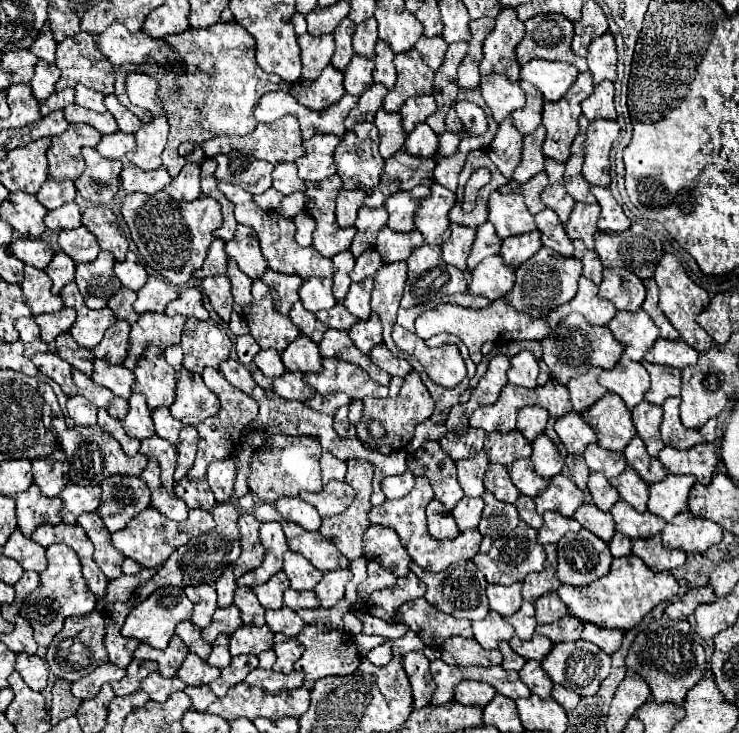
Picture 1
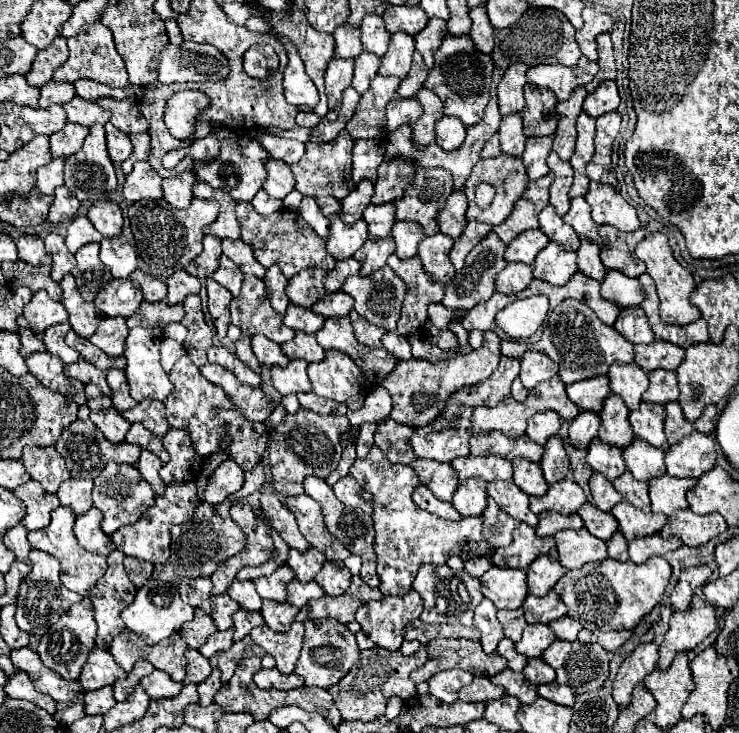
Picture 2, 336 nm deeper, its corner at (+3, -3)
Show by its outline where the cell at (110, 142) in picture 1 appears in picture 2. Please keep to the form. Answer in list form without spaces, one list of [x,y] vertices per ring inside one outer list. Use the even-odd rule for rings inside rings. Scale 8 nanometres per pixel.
[[[111,122],[105,124],[107,130],[107,150],[113,162],[125,162],[131,154],[131,140],[127,134],[123,134],[121,130],[117,130]]]

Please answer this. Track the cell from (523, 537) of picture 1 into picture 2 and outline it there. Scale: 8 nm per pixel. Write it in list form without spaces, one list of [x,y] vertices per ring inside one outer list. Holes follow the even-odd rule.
[[[517,524],[513,542],[507,548],[495,550],[493,564],[497,568],[527,568],[535,558],[547,554],[555,538],[539,538],[529,524]]]

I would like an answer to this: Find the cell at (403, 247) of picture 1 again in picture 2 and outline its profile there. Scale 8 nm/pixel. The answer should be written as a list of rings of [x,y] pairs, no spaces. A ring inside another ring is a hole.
[[[395,222],[391,236],[393,236],[395,244],[397,244],[397,252],[395,254],[401,260],[407,260],[407,258],[417,254],[417,244],[421,242],[423,232],[421,232],[419,224],[413,224],[413,222]]]

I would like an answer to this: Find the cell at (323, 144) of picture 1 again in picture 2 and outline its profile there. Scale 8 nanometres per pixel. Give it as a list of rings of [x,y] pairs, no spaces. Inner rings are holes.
[[[343,130],[333,142],[327,144],[307,144],[305,156],[291,166],[293,174],[295,174],[295,188],[301,190],[301,194],[305,196],[333,196],[337,200],[341,200],[343,196],[347,196],[347,192],[355,186],[349,180],[349,156],[351,156],[351,148],[353,148],[353,140],[351,136]]]

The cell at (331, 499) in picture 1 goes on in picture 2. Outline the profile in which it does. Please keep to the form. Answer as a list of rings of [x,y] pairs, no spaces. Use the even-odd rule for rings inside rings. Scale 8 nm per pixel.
[[[309,476],[305,478],[303,482],[303,488],[305,488],[305,494],[311,496],[313,500],[317,500],[321,504],[321,512],[323,512],[323,522],[325,522],[325,528],[351,552],[351,554],[357,554],[361,560],[363,560],[363,568],[361,568],[361,578],[365,580],[365,584],[369,586],[379,586],[379,576],[375,572],[375,556],[373,556],[373,520],[369,514],[365,514],[361,508],[351,508],[351,506],[345,506],[337,500],[333,488],[321,480],[321,478],[315,478],[315,476]]]

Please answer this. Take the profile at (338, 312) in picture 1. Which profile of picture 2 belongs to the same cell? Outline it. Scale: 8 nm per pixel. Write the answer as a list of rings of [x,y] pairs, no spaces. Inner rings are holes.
[[[335,292],[335,294],[327,294],[325,298],[321,298],[317,304],[313,304],[311,308],[313,312],[321,314],[323,318],[341,318],[341,316],[349,316],[349,312],[353,310],[353,298],[345,292]]]

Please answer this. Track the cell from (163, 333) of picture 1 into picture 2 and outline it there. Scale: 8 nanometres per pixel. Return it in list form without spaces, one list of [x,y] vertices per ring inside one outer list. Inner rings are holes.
[[[141,302],[139,310],[133,318],[127,318],[127,326],[141,326],[141,328],[159,328],[165,330],[167,324],[181,322],[183,306],[169,306],[167,302]]]

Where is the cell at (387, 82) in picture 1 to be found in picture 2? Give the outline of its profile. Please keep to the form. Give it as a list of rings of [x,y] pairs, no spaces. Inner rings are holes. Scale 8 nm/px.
[[[395,32],[391,36],[387,54],[381,58],[379,74],[397,76],[399,80],[403,80],[411,68],[411,54],[413,54],[413,38],[405,36],[403,32]]]

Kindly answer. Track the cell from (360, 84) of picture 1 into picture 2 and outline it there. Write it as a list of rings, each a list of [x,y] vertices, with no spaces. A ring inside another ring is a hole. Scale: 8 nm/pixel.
[[[361,52],[361,56],[355,58],[355,74],[351,86],[363,94],[369,88],[369,82],[377,76],[377,70],[379,70],[379,58],[373,56],[371,52]]]

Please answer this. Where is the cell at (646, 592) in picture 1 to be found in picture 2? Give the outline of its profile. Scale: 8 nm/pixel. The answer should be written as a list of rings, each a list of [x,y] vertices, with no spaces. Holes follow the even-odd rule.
[[[653,556],[645,564],[615,562],[605,558],[597,564],[587,564],[579,570],[569,570],[555,584],[555,592],[569,608],[569,616],[577,620],[585,630],[633,630],[639,620],[649,614],[661,600],[671,578],[671,566]]]

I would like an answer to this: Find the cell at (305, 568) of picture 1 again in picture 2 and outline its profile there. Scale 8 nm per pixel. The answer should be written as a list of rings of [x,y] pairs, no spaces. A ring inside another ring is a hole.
[[[291,548],[291,550],[289,550],[287,564],[293,568],[297,580],[299,580],[301,584],[307,584],[307,582],[311,582],[311,580],[317,576],[317,572],[323,568],[325,556],[323,556],[323,552],[319,552],[317,548],[309,548],[309,552],[305,552],[305,554],[299,554],[297,550]]]

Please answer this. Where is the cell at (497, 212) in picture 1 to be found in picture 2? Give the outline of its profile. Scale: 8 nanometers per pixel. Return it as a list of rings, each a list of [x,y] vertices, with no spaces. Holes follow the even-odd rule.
[[[517,200],[515,208],[511,212],[511,216],[501,222],[499,226],[493,228],[493,232],[501,238],[501,242],[509,242],[513,240],[517,234],[525,232],[525,230],[533,230],[537,228],[537,216],[535,216],[535,206],[529,200]]]

